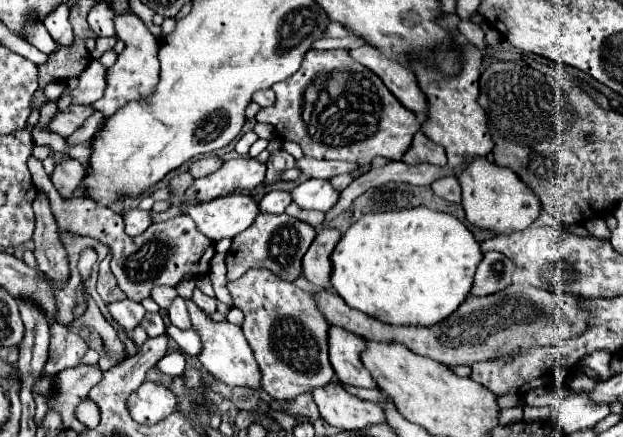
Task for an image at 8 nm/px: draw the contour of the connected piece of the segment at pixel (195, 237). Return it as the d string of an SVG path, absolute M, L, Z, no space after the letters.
M33 155L27 159L27 167L31 171L33 183L43 189L51 201L51 209L55 215L57 225L61 231L69 229L79 235L89 235L101 243L105 243L111 249L111 271L117 277L119 287L125 291L125 295L133 301L143 301L149 297L151 289L157 285L169 285L175 287L185 275L193 275L195 279L201 275L207 275L211 271L211 259L215 255L215 243L201 235L189 219L189 215L183 215L179 219L159 221L153 223L145 233L139 237L129 237L123 231L123 219L121 215L113 213L107 207L95 205L91 199L73 197L73 199L61 199L53 183L49 181L49 175L43 169L43 163L35 159Z

